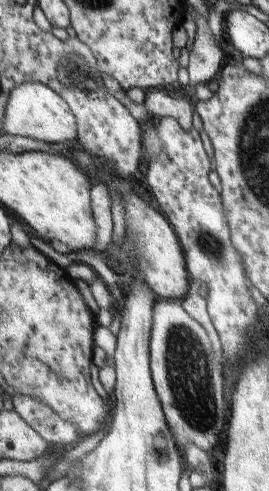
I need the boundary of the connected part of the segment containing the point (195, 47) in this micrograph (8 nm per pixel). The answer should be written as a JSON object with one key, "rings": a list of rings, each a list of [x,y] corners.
{"rings":[[[203,17],[199,18],[194,31],[194,41],[189,48],[189,63],[186,67],[188,85],[194,87],[211,82],[219,74],[224,60],[220,57],[220,48],[215,46]]]}

